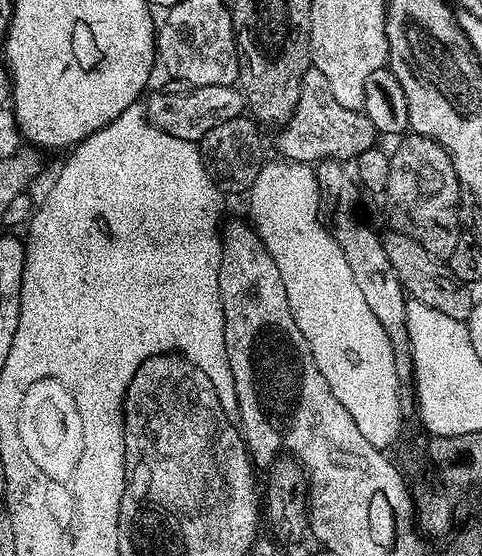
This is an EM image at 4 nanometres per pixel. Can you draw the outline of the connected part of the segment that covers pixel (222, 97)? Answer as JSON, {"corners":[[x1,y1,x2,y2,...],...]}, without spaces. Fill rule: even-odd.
{"corners":[[166,81,162,88,145,100,146,118,153,127,158,127,172,137,200,141,220,121,232,121,232,117,243,114,244,100,237,86,200,85,194,87,191,83,181,81]]}

